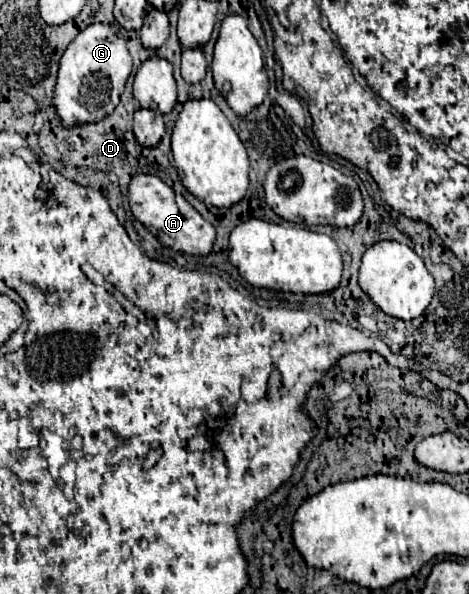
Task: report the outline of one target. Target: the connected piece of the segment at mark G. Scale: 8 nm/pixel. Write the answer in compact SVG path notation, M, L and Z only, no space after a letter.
M90 24L74 38L60 58L58 80L52 96L56 116L66 128L104 120L120 102L130 72L132 58L126 40L108 24Z

